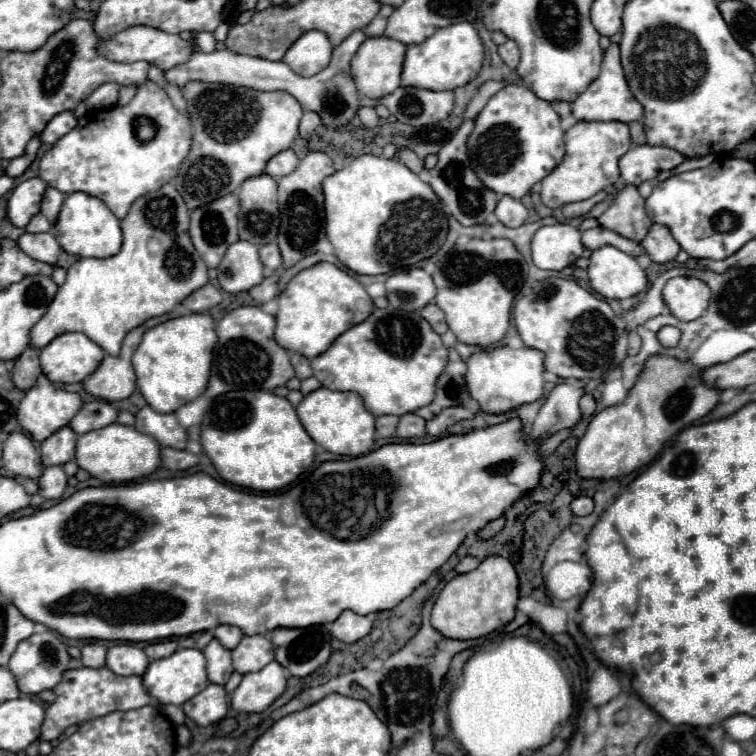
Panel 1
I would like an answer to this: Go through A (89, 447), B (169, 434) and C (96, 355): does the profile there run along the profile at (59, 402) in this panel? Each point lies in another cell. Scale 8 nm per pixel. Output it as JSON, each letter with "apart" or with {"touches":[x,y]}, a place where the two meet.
{"A":"apart","B":"apart","C":{"touches":[53,382]}}

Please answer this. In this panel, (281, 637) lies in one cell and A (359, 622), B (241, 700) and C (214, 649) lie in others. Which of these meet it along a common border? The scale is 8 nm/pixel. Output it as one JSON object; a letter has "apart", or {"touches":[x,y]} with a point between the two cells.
{"A":{"touches":[329,633]},"B":{"touches":[284,667]},"C":"apart"}

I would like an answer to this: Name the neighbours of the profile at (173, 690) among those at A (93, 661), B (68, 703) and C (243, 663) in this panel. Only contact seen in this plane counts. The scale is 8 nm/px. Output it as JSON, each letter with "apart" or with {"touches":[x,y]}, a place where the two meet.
{"A":"apart","B":{"touches":[145,689]},"C":"apart"}

